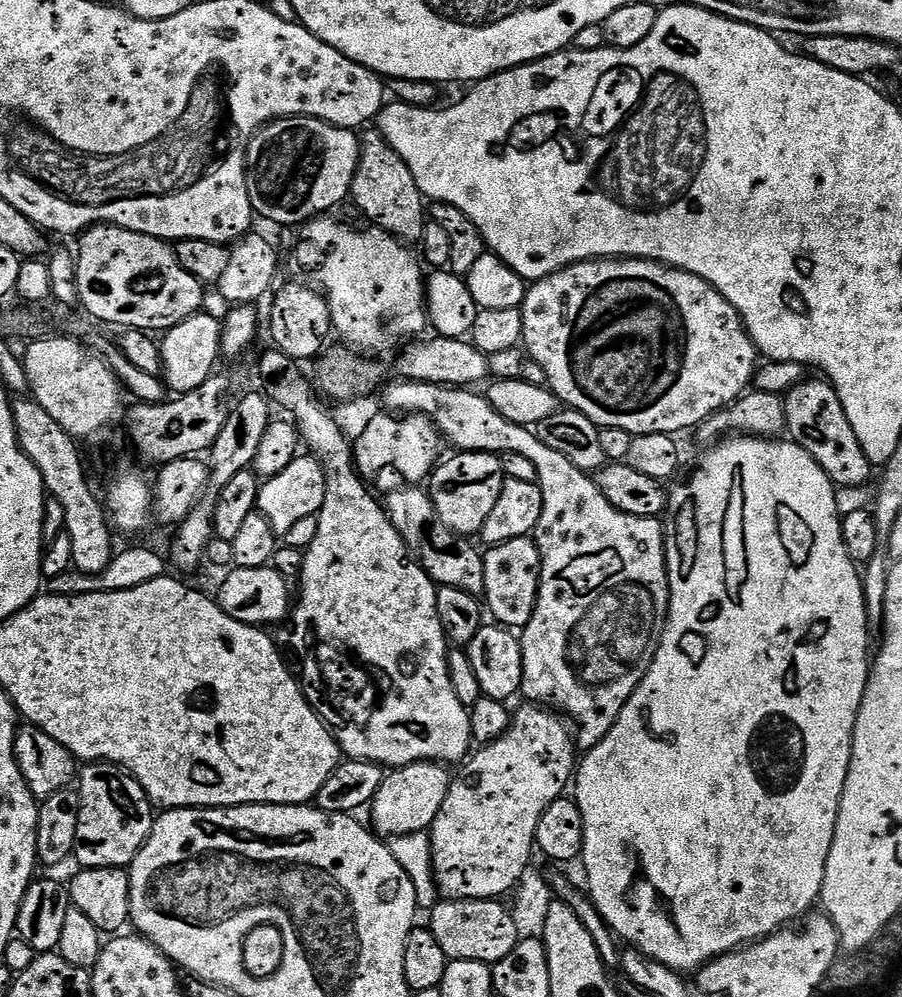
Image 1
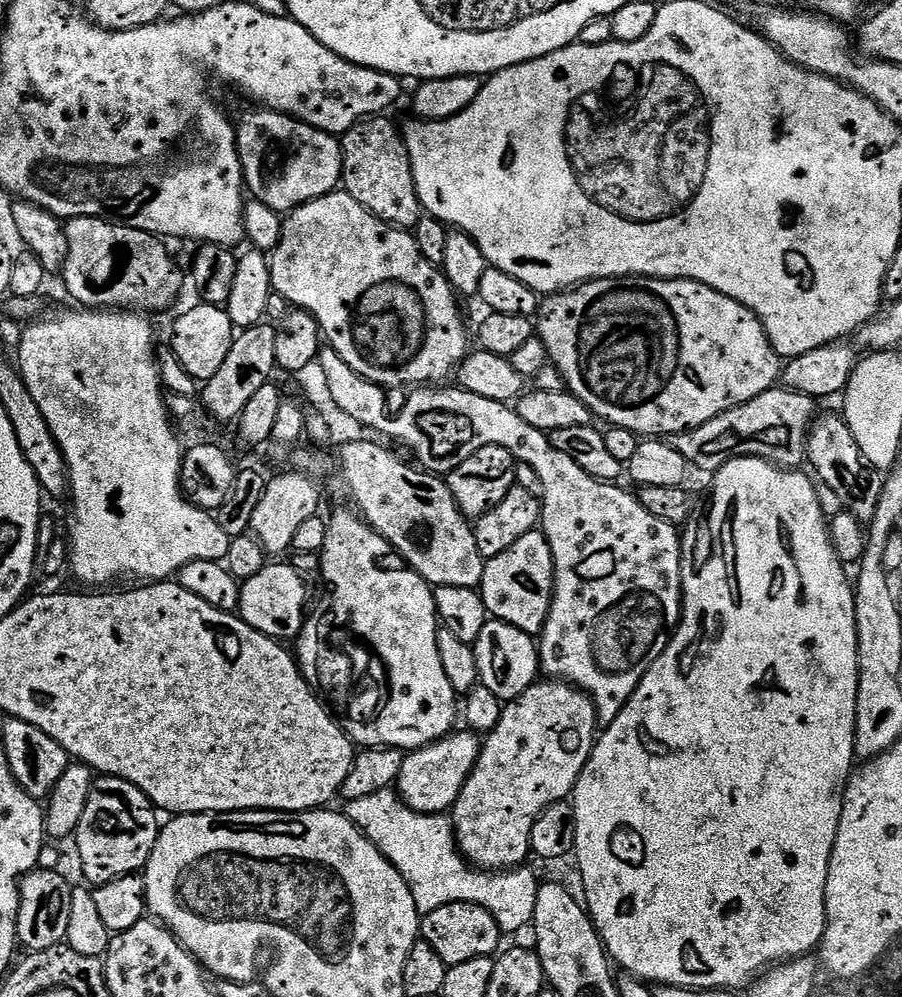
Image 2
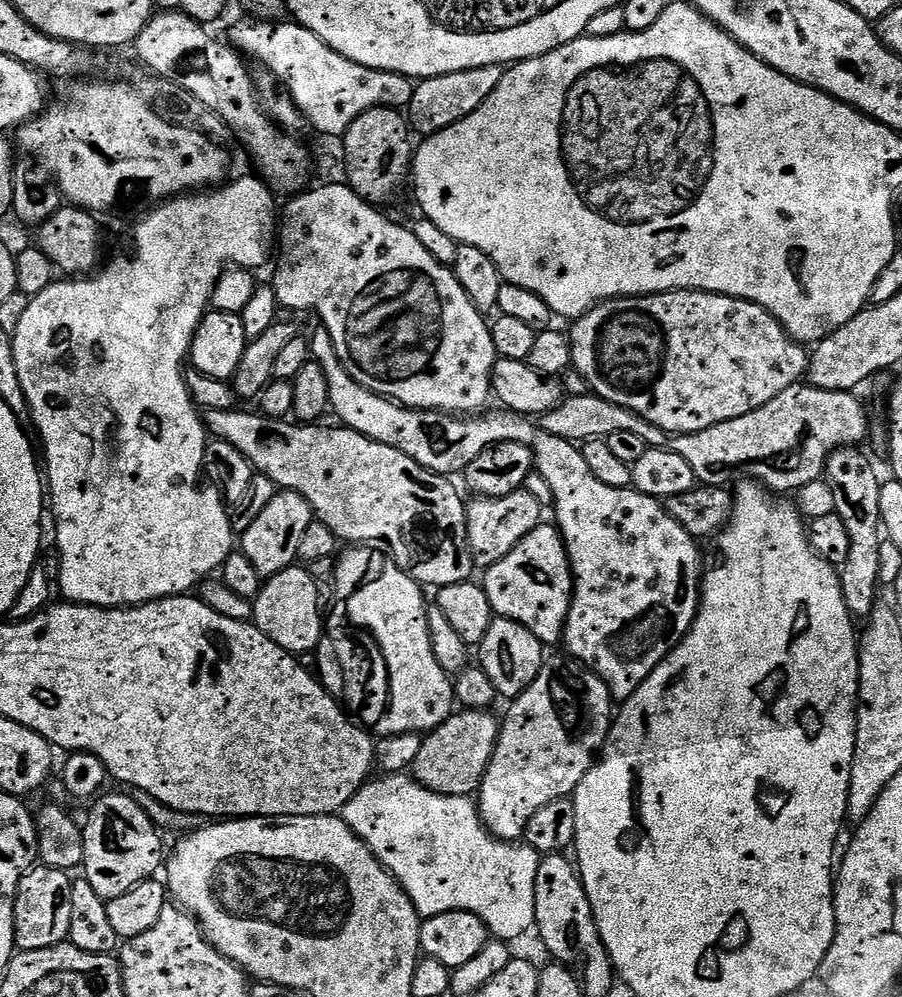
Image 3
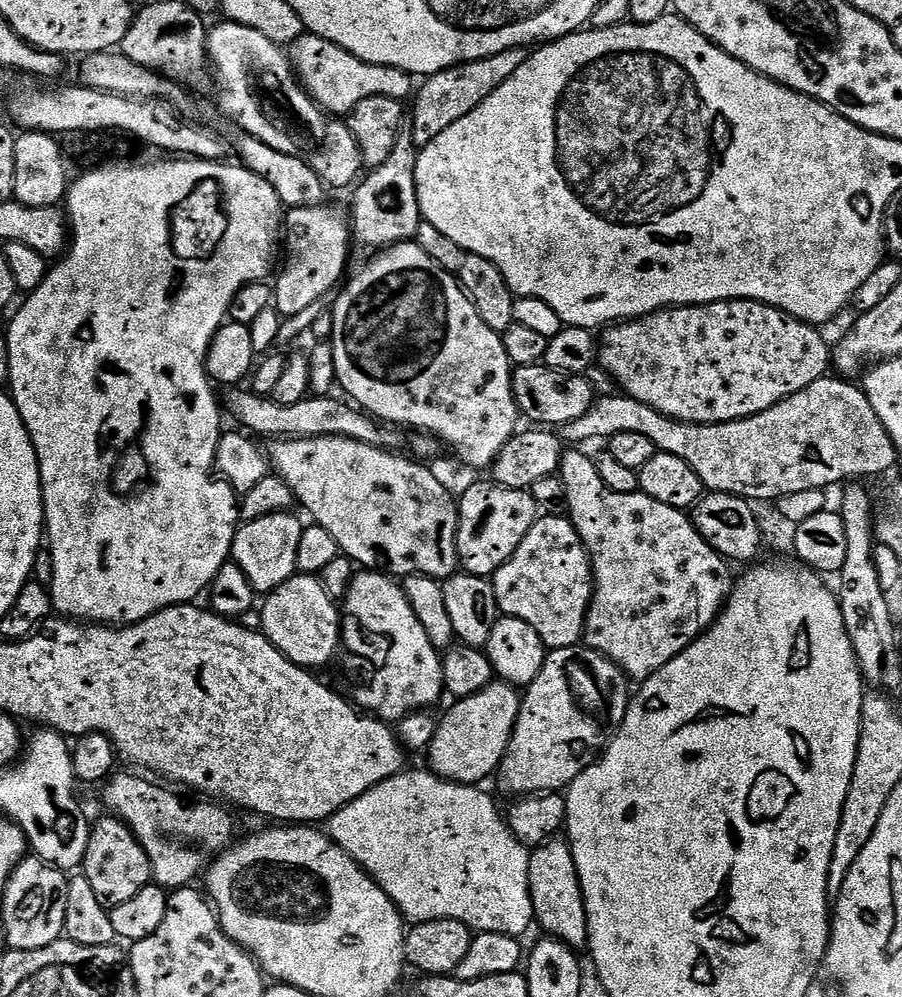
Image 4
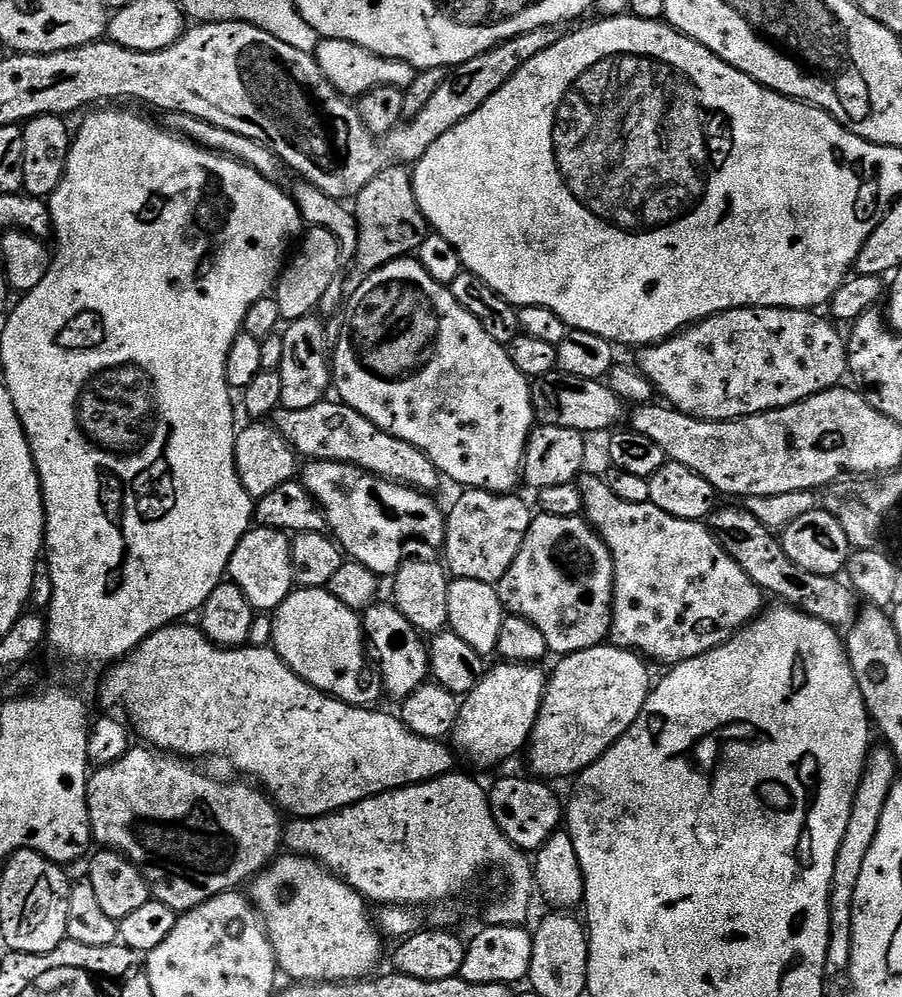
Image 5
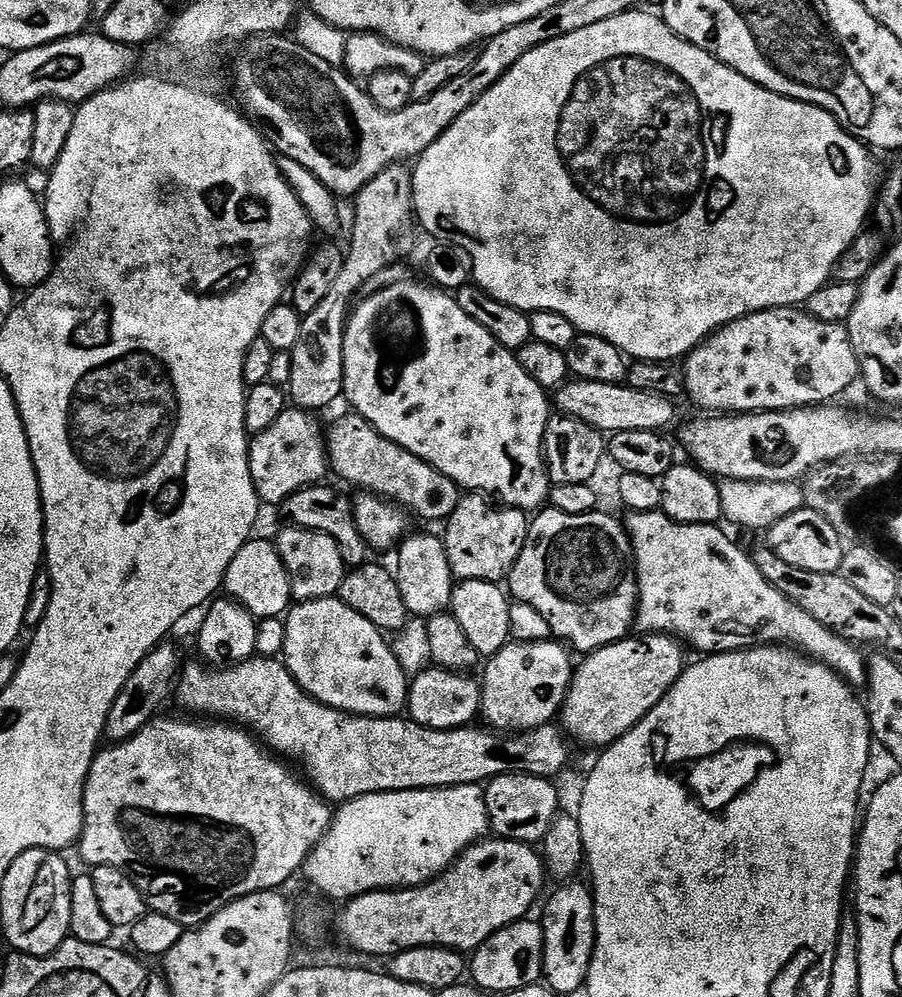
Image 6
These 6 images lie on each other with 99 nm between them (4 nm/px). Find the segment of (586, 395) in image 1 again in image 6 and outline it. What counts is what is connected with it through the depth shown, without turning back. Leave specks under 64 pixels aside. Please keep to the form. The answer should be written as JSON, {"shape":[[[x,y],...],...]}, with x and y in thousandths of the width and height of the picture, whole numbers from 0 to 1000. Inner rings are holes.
{"shape":[[[850,309],[809,323],[789,334],[769,352],[757,358],[756,376],[762,400],[767,400],[785,415],[837,415],[871,413],[876,409],[914,407],[955,380],[953,364],[947,355],[942,335],[935,325],[907,323],[894,311]]]}

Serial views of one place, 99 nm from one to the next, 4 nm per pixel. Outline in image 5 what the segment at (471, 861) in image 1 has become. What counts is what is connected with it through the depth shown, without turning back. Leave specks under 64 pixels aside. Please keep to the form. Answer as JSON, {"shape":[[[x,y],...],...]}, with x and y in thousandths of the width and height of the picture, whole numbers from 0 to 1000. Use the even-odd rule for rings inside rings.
{"shape":[[[674,644],[663,647],[662,650],[622,658],[619,665],[621,667],[606,679],[603,703],[590,733],[590,741],[583,750],[585,762],[594,773],[591,775],[599,780],[634,780],[653,770],[684,740],[698,732],[716,704],[718,695],[725,689],[725,678],[718,675],[720,667],[715,659],[708,654],[702,654],[700,650],[684,650]]]}

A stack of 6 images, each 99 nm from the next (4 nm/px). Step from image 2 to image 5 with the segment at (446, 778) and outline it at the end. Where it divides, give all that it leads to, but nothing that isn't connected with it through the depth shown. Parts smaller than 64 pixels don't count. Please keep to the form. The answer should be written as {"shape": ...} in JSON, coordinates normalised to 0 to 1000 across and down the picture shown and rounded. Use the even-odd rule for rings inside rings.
{"shape":[[[553,664],[513,699],[508,724],[499,739],[504,753],[532,770],[545,770],[563,762],[590,741],[590,733],[603,703],[605,674],[593,665]]]}

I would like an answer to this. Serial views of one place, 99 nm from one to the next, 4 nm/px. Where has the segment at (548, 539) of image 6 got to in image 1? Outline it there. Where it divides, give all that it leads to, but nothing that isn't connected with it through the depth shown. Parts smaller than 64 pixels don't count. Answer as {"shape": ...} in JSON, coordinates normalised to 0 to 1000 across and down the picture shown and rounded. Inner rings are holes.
{"shape":[[[580,538],[565,544],[547,546],[535,555],[535,560],[538,588],[534,602],[544,621],[563,632],[580,632],[588,624],[596,604],[599,553],[593,541]]]}

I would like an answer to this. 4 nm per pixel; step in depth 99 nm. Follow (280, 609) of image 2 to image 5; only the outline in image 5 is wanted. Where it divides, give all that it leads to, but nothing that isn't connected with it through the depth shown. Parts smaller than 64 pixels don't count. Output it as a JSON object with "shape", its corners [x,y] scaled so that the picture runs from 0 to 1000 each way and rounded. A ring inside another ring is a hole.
{"shape":[[[328,590],[306,609],[300,621],[300,649],[326,676],[371,702],[396,708],[420,707],[417,705],[424,699],[424,683],[414,671],[408,671],[400,619],[379,608],[363,590]]]}

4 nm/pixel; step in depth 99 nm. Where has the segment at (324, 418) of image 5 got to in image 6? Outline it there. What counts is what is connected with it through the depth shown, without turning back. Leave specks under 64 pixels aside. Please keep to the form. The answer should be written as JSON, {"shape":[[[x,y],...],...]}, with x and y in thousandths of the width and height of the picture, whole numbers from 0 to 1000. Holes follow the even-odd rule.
{"shape":[[[385,416],[379,418],[368,430],[365,428],[361,433],[364,463],[369,474],[374,473],[384,484],[400,489],[397,490],[400,494],[411,495],[424,502],[431,503],[457,518],[459,516],[467,518],[470,522],[488,522],[488,524],[492,524],[503,516],[512,496],[511,490],[504,483],[499,479],[494,479],[494,475],[481,471],[481,467],[468,463],[468,459],[463,459],[459,455],[451,453],[446,447],[432,443],[432,439],[425,437],[419,430],[410,423],[402,421],[400,417]]]}

